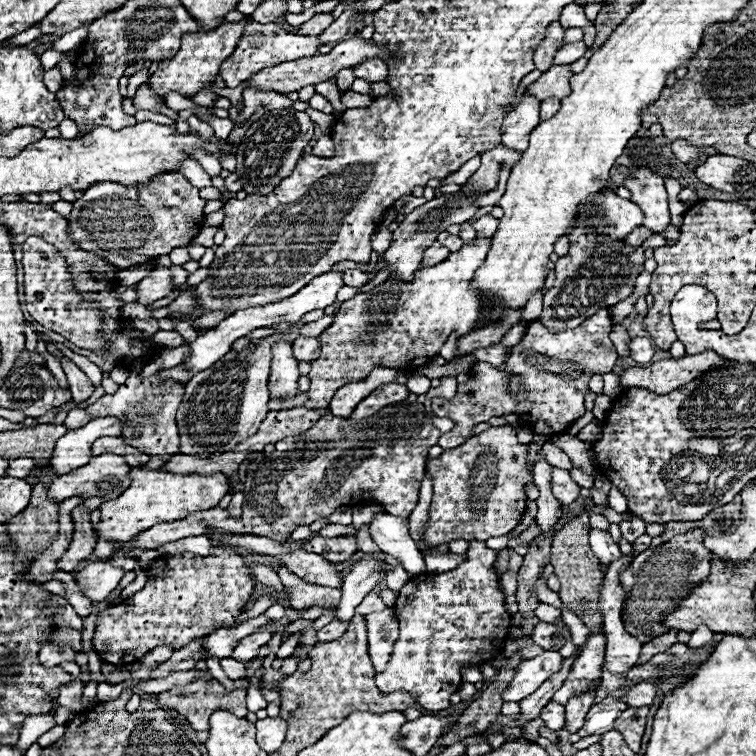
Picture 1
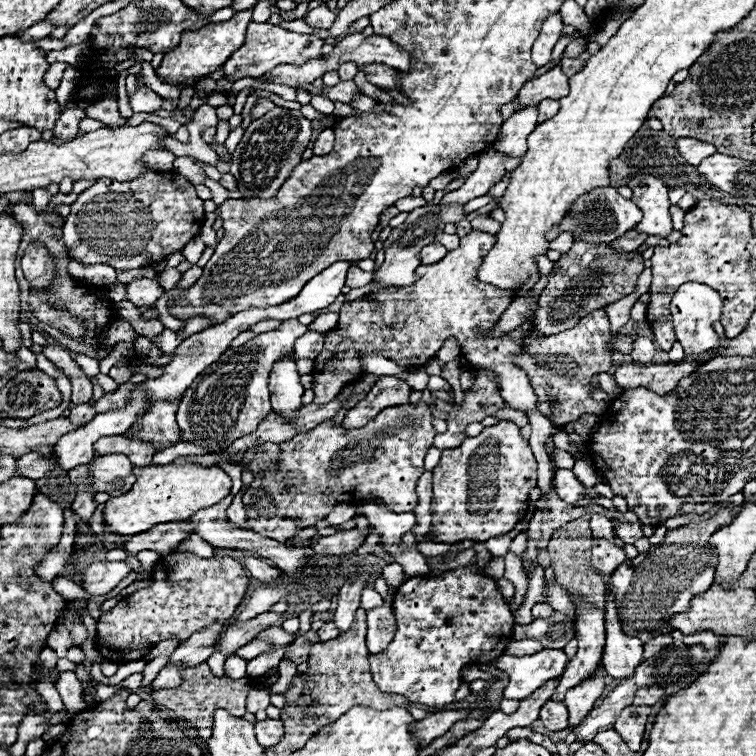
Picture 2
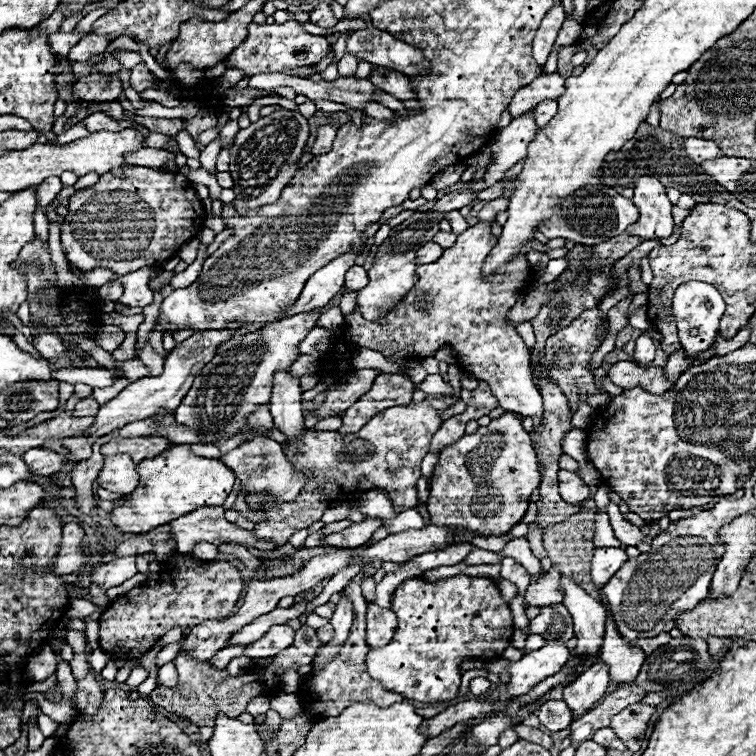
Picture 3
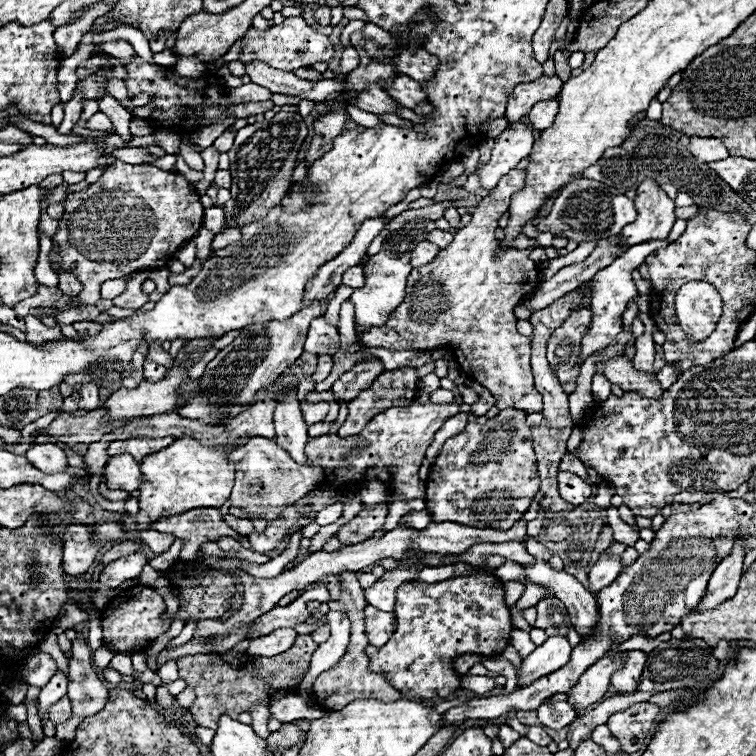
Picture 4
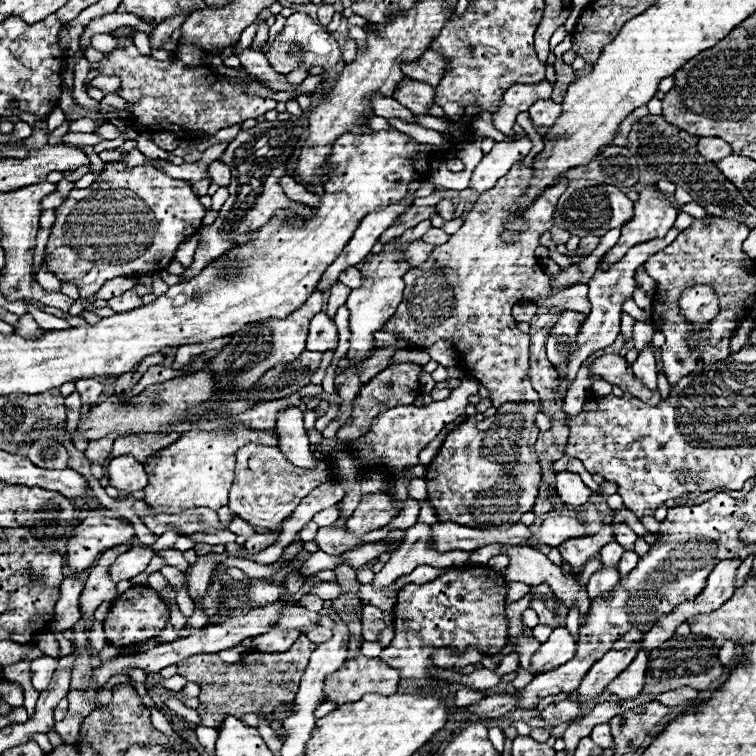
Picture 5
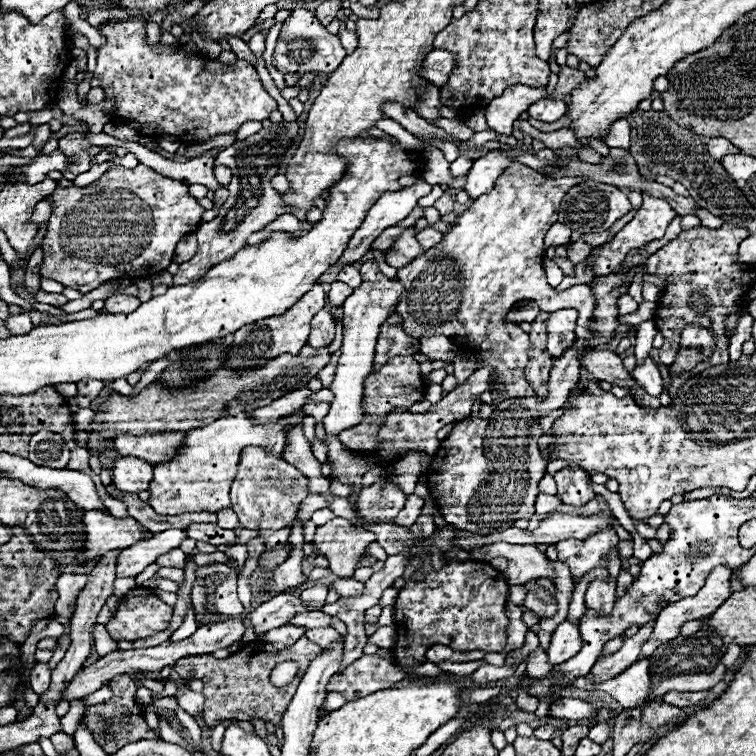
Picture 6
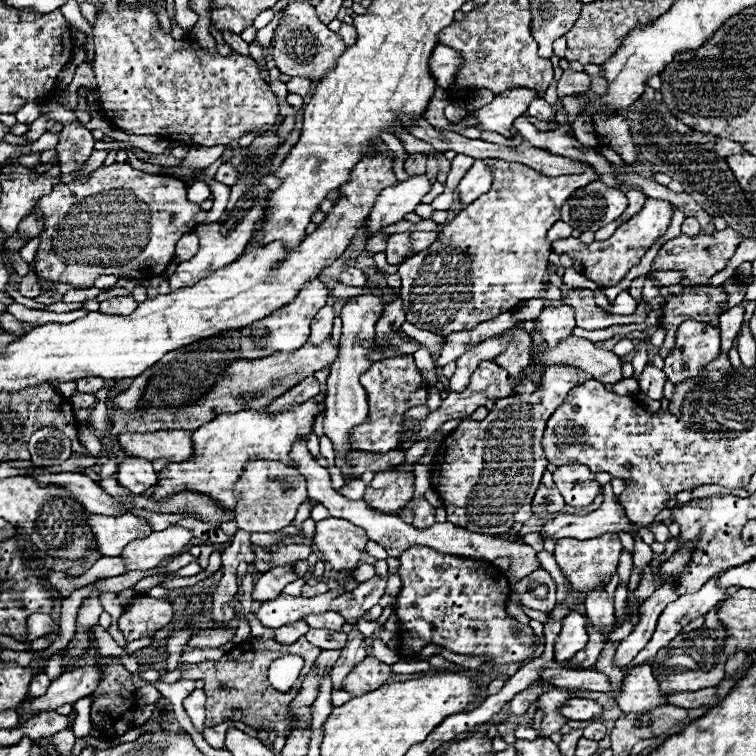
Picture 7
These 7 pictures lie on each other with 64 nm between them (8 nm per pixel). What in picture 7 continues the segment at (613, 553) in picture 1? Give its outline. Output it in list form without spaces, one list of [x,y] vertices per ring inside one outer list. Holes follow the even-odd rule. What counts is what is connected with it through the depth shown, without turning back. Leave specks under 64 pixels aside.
[[[602,590],[598,594],[590,594],[586,598],[586,614],[594,628],[608,634],[614,626],[614,604],[608,600],[608,594]]]

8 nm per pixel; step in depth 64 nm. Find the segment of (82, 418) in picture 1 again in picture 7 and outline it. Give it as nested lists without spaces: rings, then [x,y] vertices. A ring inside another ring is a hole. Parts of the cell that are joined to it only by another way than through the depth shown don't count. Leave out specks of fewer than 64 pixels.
[[[86,376],[86,378],[80,378],[78,382],[78,392],[86,392],[86,394],[94,394],[96,390],[104,388],[106,380],[104,378],[98,378],[98,376]]]

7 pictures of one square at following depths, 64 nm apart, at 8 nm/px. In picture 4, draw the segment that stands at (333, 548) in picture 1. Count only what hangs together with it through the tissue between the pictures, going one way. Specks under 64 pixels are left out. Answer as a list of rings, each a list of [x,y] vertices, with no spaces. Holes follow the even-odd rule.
[[[376,504],[372,508],[364,506],[364,510],[360,510],[358,516],[352,518],[348,524],[344,524],[336,534],[338,538],[342,538],[342,542],[346,542],[346,546],[364,542],[384,526],[386,516],[388,516],[386,504]]]

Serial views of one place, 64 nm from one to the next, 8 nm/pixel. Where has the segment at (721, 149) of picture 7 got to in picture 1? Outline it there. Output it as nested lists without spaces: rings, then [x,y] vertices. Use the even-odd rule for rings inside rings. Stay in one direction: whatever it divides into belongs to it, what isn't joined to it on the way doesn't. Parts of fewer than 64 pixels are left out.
[[[674,140],[674,142],[672,142],[672,152],[674,152],[676,158],[680,158],[680,162],[686,162],[686,164],[688,164],[688,162],[694,162],[698,156],[718,154],[714,148],[704,148],[704,150],[700,150],[700,148],[688,144],[686,140]]]

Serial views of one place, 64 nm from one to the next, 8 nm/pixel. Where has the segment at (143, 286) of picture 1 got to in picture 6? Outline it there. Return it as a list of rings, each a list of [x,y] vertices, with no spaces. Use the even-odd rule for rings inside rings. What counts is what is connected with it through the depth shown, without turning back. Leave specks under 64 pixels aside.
[[[110,296],[104,304],[104,310],[128,314],[130,310],[136,310],[138,306],[140,306],[140,300],[136,296]]]

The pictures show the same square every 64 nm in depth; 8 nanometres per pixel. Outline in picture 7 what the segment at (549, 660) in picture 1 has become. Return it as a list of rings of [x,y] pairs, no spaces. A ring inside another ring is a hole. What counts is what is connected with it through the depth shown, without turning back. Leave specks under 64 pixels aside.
[[[570,612],[564,618],[562,634],[558,636],[558,642],[556,642],[556,660],[568,660],[578,650],[582,650],[582,646],[586,646],[586,642],[588,642],[586,626],[588,626],[586,614]]]

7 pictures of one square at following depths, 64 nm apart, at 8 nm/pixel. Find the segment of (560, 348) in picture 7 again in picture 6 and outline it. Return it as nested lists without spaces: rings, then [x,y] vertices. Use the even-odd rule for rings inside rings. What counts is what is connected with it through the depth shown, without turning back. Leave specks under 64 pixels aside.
[[[588,348],[584,350],[584,356],[580,358],[580,366],[586,368],[592,376],[596,376],[596,380],[606,380],[618,386],[634,384],[634,378],[622,366],[622,358],[614,352]]]

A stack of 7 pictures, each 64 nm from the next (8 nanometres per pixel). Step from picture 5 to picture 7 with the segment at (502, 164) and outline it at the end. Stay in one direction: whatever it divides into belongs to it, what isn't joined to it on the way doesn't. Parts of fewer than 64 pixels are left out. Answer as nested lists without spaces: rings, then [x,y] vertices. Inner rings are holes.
[[[476,160],[474,166],[464,174],[464,178],[458,182],[458,202],[460,204],[470,204],[474,198],[486,194],[492,184],[492,174],[490,168],[486,166],[484,160]]]

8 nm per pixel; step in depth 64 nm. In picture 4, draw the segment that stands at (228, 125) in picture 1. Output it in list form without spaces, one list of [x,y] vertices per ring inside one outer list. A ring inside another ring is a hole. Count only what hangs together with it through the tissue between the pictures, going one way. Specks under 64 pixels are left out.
[[[206,148],[206,150],[202,150],[202,158],[204,158],[204,170],[202,170],[204,178],[200,182],[196,182],[194,186],[200,194],[206,194],[208,186],[214,180],[214,170],[218,168],[218,152],[214,152],[212,148]]]

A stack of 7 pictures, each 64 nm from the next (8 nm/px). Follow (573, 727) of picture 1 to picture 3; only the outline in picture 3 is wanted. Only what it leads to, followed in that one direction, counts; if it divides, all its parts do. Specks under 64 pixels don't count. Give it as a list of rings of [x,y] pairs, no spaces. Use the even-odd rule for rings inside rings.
[[[596,662],[564,688],[564,702],[574,710],[574,720],[584,716],[604,696],[608,682],[608,664]]]

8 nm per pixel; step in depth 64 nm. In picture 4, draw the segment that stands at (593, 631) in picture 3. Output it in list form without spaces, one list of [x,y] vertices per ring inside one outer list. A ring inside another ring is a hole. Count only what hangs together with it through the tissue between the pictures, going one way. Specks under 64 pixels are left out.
[[[536,558],[532,566],[522,566],[526,574],[526,582],[546,586],[558,600],[566,604],[568,614],[572,616],[572,622],[580,636],[586,636],[592,632],[592,626],[596,626],[598,606],[594,602],[594,596],[568,572],[554,570],[550,562]]]

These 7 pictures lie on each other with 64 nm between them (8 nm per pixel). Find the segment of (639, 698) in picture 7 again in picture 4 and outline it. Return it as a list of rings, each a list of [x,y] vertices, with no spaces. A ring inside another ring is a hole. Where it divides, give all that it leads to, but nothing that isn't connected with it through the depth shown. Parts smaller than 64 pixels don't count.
[[[518,628],[512,630],[512,642],[510,644],[520,652],[522,658],[526,658],[526,654],[530,654],[536,648],[536,644],[530,640],[530,634],[526,634],[526,632],[518,630]],[[630,650],[626,666],[612,676],[612,686],[618,694],[634,694],[640,684],[640,674],[646,664],[646,654],[642,650]]]

